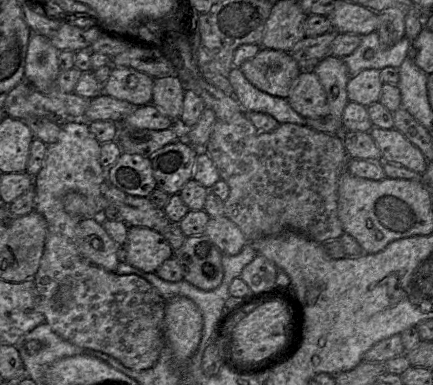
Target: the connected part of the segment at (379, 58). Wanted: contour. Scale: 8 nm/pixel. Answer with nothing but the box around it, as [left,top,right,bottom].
[342,31,410,78]

